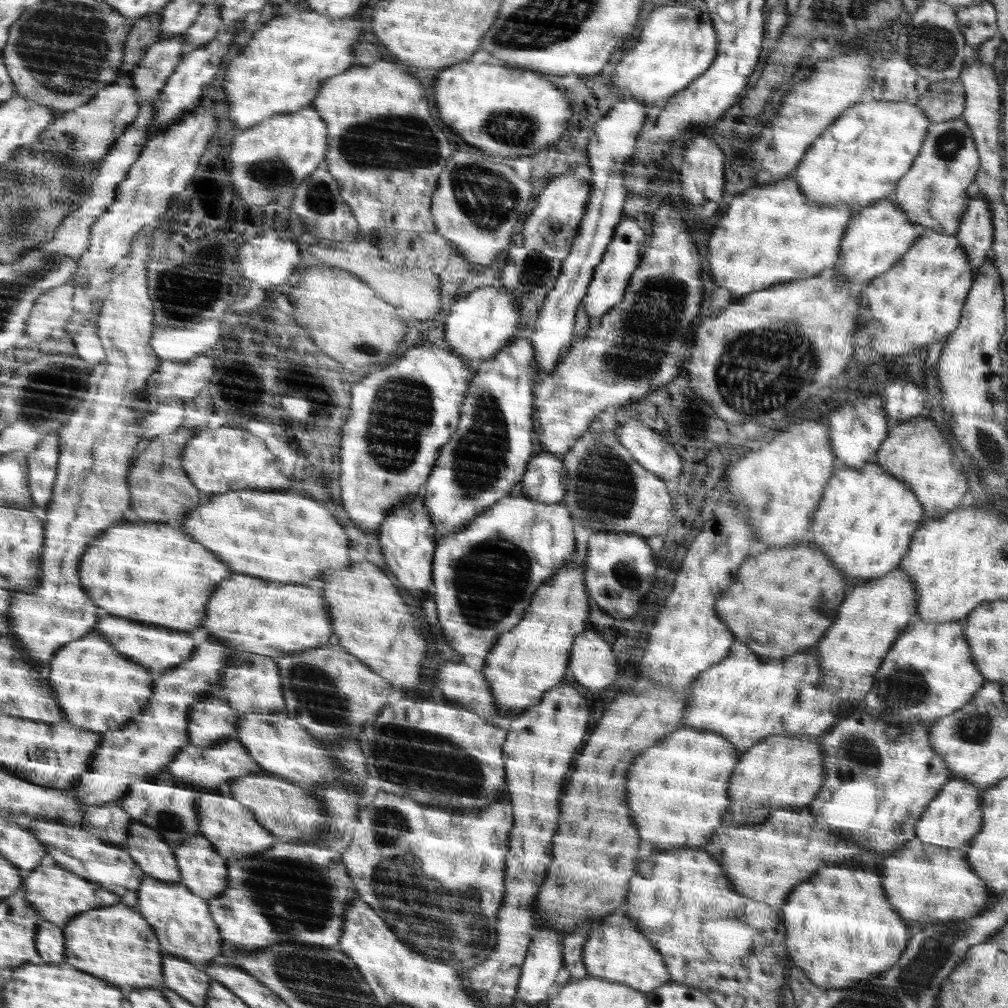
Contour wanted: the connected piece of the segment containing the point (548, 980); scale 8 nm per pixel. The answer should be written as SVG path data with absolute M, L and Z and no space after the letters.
M549 926L536 928L537 934L530 941L529 952L521 967L520 986L517 988L517 997L529 1005L546 1000L548 989L563 966L564 936L559 936L557 930Z

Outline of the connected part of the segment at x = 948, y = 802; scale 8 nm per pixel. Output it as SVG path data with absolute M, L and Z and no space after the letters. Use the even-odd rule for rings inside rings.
M957 776L949 780L938 796L926 808L916 828L916 838L928 845L958 849L970 843L982 830L982 791Z

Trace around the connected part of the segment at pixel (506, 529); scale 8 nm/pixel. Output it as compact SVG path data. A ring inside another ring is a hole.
M517 491L512 492L506 498L502 498L493 506L487 507L487 510L480 515L475 516L473 522L460 532L456 532L454 536L442 535L437 544L437 554L433 562L433 584L434 584L434 602L436 602L436 610L438 610L438 620L441 624L444 638L446 642L460 654L465 657L467 654L486 657L492 648L496 645L497 640L502 634L512 631L521 619L525 616L525 611L528 610L529 604L538 591L538 588L543 586L546 580L557 574L567 560L572 558L574 554L574 528L572 528L572 518L566 510L567 506L562 506L560 503L548 504L546 502L532 500L530 497Z

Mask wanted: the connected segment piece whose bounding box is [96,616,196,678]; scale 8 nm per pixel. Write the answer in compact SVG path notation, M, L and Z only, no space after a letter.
M102 616L102 622L98 622L96 633L102 634L114 642L114 646L126 654L130 660L138 662L138 664L146 664L146 668L150 668L154 672L154 676L162 676L166 670L180 666L182 662L190 660L194 650L196 650L196 640L186 632L174 632L174 629L166 630L166 628L158 628L157 625L146 626L146 624L136 624L132 620L124 620L124 618L116 618L116 616Z

